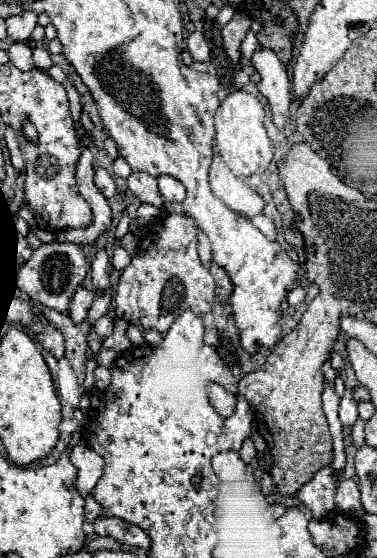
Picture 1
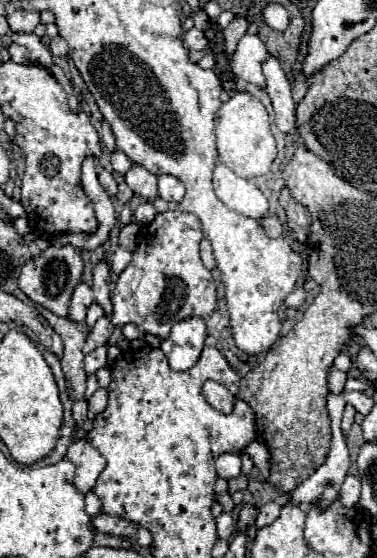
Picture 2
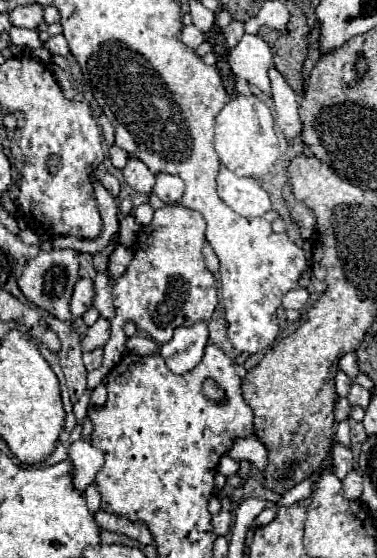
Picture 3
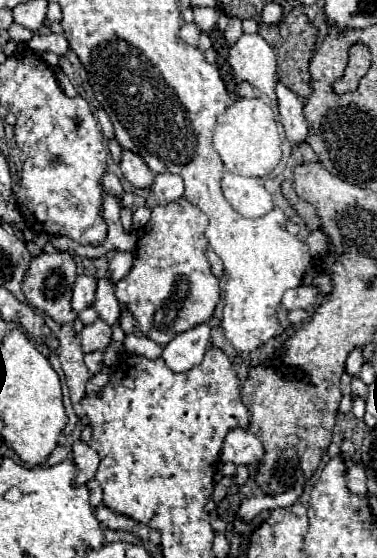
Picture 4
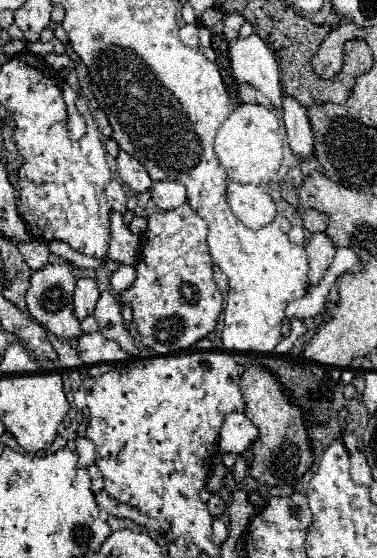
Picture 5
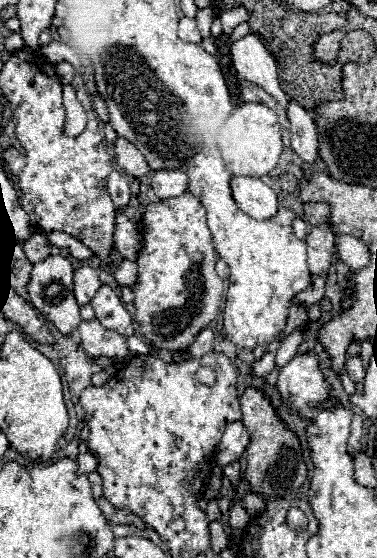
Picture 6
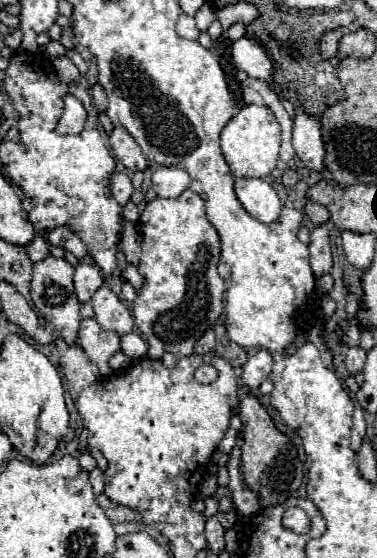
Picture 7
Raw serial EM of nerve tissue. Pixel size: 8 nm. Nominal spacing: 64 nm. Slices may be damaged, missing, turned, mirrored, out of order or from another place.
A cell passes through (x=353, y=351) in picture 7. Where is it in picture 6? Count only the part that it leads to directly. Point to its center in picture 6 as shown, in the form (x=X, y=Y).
(x=354, y=363)

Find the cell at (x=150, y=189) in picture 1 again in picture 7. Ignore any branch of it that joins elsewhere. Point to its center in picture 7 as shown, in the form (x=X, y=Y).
(x=128, y=152)

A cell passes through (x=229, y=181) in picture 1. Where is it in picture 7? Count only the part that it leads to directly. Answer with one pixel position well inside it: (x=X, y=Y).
(x=258, y=197)

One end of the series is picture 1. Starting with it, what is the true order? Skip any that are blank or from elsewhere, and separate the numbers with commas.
1, 2, 3, 4, 5, 6, 7

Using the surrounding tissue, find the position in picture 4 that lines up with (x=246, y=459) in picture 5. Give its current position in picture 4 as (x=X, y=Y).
(x=246, y=469)

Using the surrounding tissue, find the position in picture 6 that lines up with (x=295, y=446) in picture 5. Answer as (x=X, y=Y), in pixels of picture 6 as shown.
(x=295, y=455)

